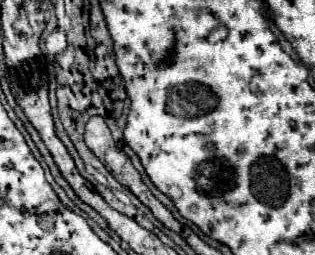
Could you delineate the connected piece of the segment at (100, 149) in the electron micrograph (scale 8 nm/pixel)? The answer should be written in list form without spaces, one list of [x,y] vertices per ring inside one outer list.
[[[90,117],[90,121],[86,123],[86,131],[84,131],[84,141],[88,145],[88,149],[98,155],[104,161],[104,153],[108,147],[114,147],[114,139],[110,135],[110,129],[106,125],[106,121],[102,117]]]

